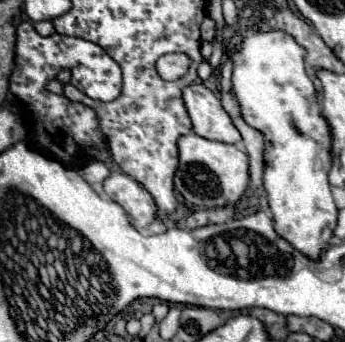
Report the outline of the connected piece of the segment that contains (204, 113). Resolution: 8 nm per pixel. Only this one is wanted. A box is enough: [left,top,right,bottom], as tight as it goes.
[183,83,241,143]

